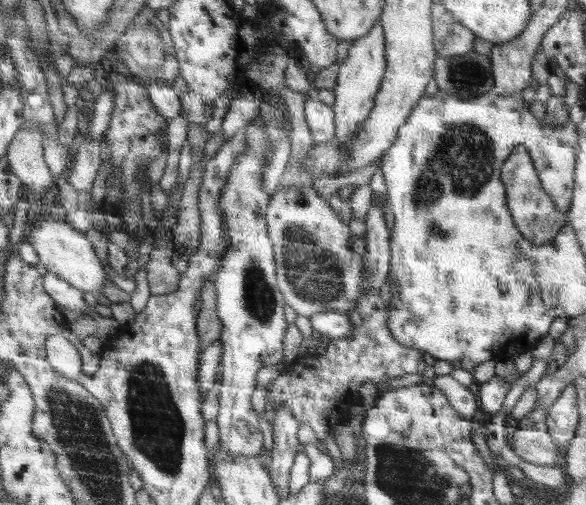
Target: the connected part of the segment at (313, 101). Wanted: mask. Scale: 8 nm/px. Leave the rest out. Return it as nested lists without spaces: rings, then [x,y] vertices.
[[[315,96],[304,102],[305,120],[315,144],[324,144],[334,139],[334,112]]]

